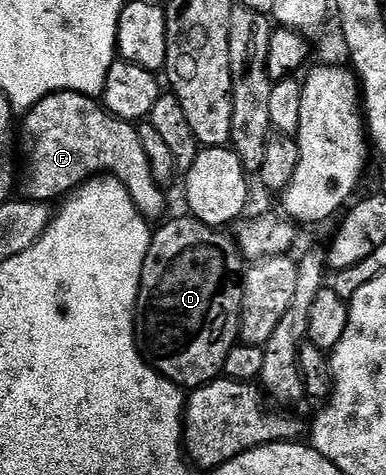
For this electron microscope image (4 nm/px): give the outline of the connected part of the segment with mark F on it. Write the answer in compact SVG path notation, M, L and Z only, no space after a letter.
M60 91L57 93L51 93L48 97L43 97L39 100L35 106L31 109L26 110L25 116L27 117L23 121L23 130L18 130L17 133L17 145L21 150L21 189L23 185L22 196L28 201L42 201L44 203L54 202L54 197L63 199L68 196L72 191L79 188L80 185L98 178L100 175L110 175L119 181L122 185L126 185L127 190L131 193L131 197L135 201L135 208L142 211L144 214L151 215L151 212L158 207L163 201L164 190L157 184L151 174L151 164L149 159L145 155L145 147L141 147L141 139L139 138L138 128L132 122L123 121L119 117L113 117L107 112L106 108L98 100L95 101L91 97L86 97L86 92L83 91Z

